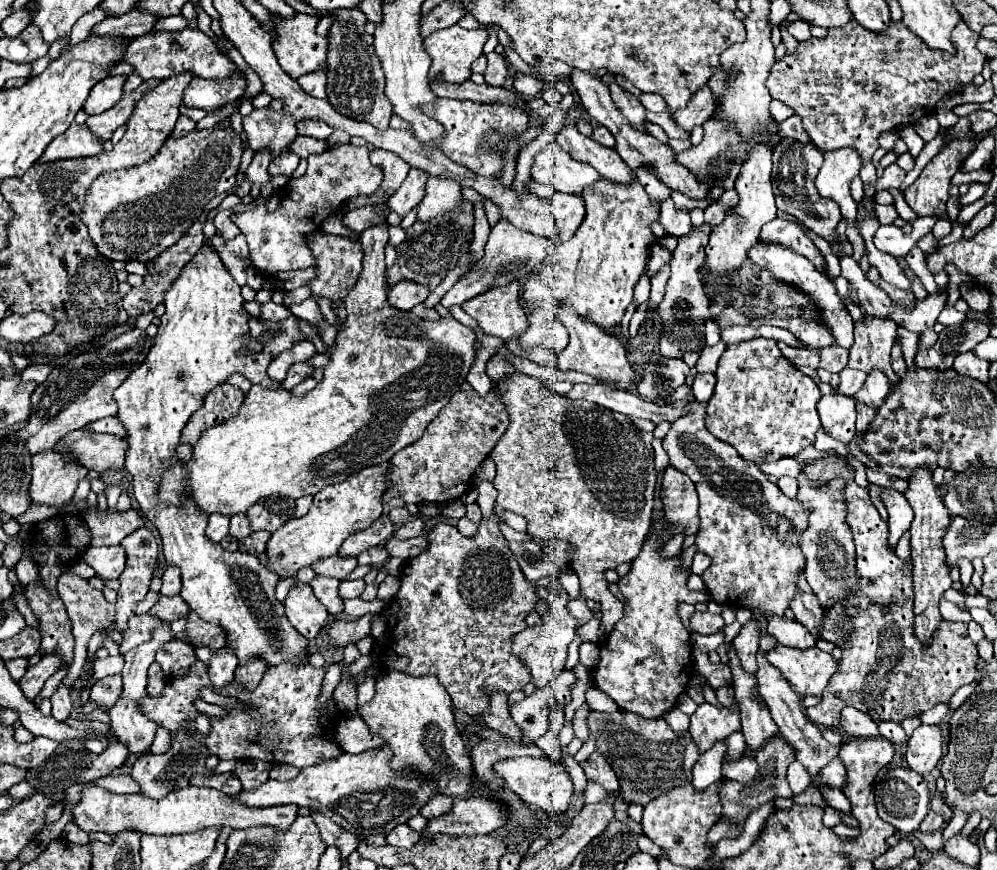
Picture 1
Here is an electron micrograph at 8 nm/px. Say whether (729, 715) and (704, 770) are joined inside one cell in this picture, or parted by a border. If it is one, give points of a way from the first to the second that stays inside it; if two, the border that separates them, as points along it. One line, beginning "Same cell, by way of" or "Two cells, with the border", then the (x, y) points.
Two cells, with the border (700, 754), (709, 752), (709, 749), (712, 749), (714, 746), (716, 746), (718, 742), (724, 741)

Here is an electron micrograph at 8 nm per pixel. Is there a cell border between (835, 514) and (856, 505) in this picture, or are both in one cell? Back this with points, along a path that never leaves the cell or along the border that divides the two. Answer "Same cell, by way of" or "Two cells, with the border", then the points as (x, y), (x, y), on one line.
Two cells, with the border (813, 482), (818, 488), (826, 487), (834, 478), (842, 478), (845, 482), (842, 494), (846, 505), (846, 524), (851, 529), (856, 549)

